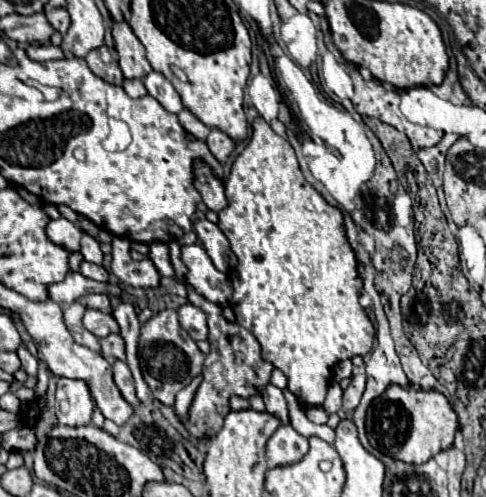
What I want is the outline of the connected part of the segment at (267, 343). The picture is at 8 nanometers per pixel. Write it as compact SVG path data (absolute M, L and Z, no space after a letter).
M261 117L253 121L251 141L231 167L231 175L225 181L225 195L229 205L219 211L219 229L229 239L231 251L239 261L229 307L237 323L257 337L265 361L285 373L289 381L287 389L299 403L303 407L323 405L333 365L357 355L365 357L375 341L373 323L359 305L361 279L357 275L355 253L345 239L343 215L305 181L293 147L287 139L273 133Z

